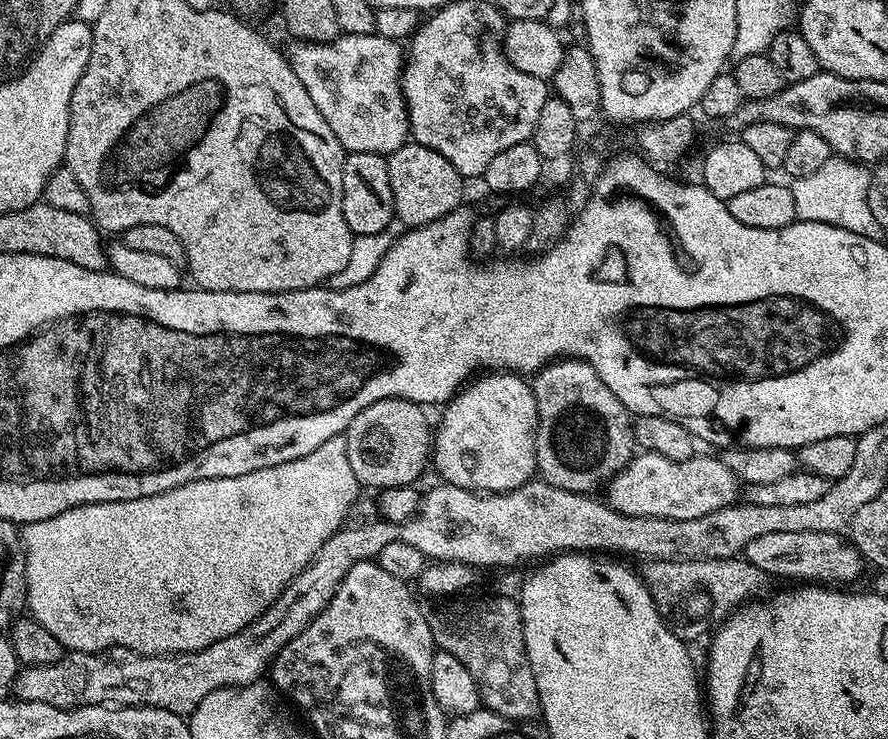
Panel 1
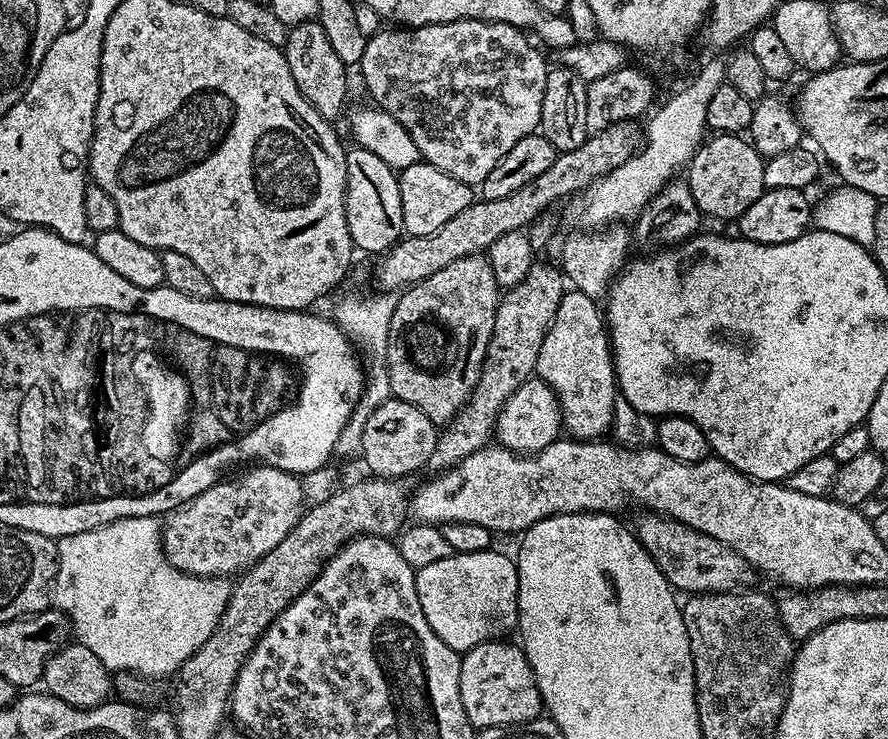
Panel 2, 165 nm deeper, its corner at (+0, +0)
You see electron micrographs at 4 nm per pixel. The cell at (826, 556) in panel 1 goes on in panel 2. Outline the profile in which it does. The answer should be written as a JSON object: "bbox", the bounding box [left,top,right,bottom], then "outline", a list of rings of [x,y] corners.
{"bbox":[634,514,758,594],"outline":[[[644,514],[634,527],[634,535],[641,546],[648,551],[650,558],[658,566],[673,589],[684,594],[715,594],[717,592],[735,592],[748,590],[758,576],[757,569],[746,562],[734,550],[722,542],[694,530],[667,516]]]}

